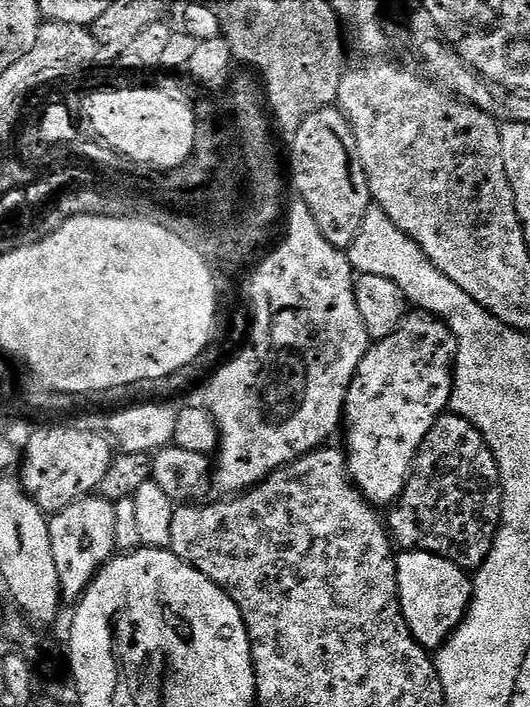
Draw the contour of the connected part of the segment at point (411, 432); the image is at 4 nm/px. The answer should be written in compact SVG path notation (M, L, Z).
M431 314L409 315L402 321L400 328L394 330L394 334L390 334L386 338L375 341L362 358L362 362L358 366L358 370L352 379L352 384L348 388L348 397L344 403L344 420L346 421L346 432L348 428L348 448L346 447L348 469L352 474L352 479L356 482L357 488L359 488L361 494L367 498L369 504L373 506L381 506L380 504L392 506L400 499L405 486L408 484L408 476L412 473L412 466L416 463L416 455L422 446L422 442L426 438L426 434L430 434L434 422L449 411L452 402L452 378L454 375L455 363L456 339L454 338L454 334L445 326L443 320L438 320Z

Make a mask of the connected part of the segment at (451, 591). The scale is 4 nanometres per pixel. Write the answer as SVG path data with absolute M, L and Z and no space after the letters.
M401 551L396 556L400 609L416 641L429 650L438 650L456 632L472 601L473 577L454 562L429 552Z

